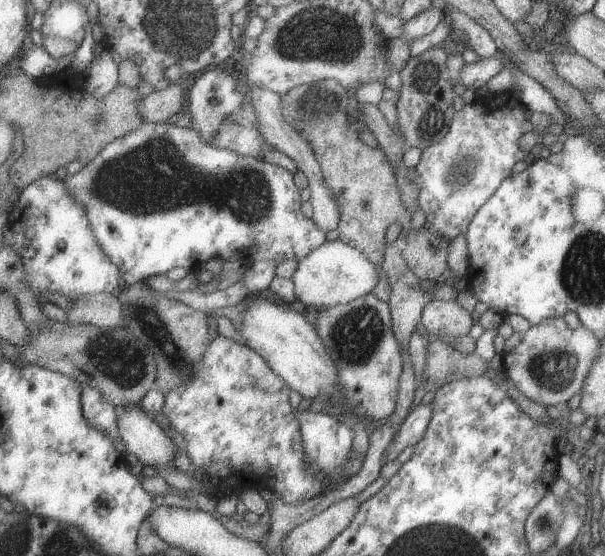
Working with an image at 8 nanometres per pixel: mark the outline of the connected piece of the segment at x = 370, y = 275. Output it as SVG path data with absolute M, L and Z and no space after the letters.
M334 240L324 242L320 248L302 258L290 280L294 282L294 294L300 302L314 304L318 308L332 308L368 296L378 286L380 276L376 266L358 248L348 246L342 240Z

